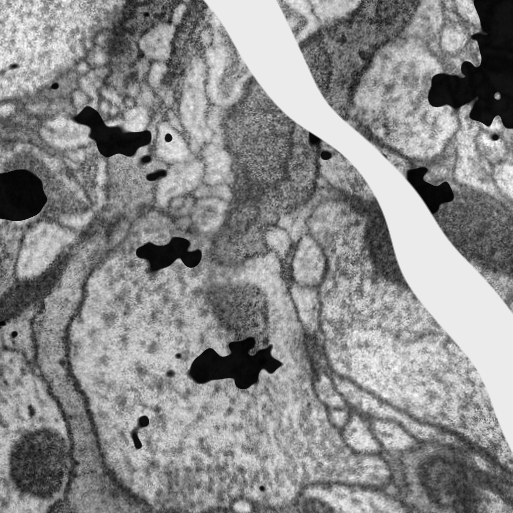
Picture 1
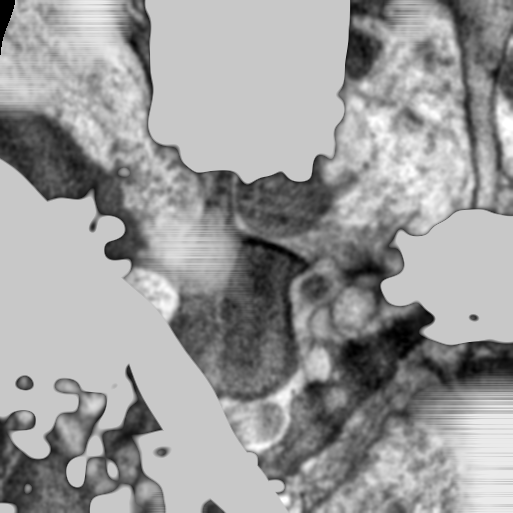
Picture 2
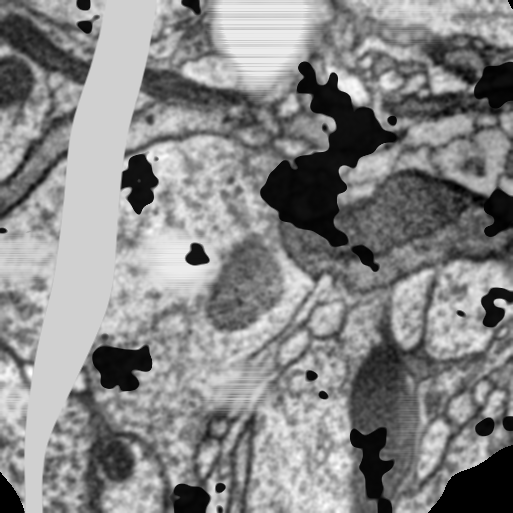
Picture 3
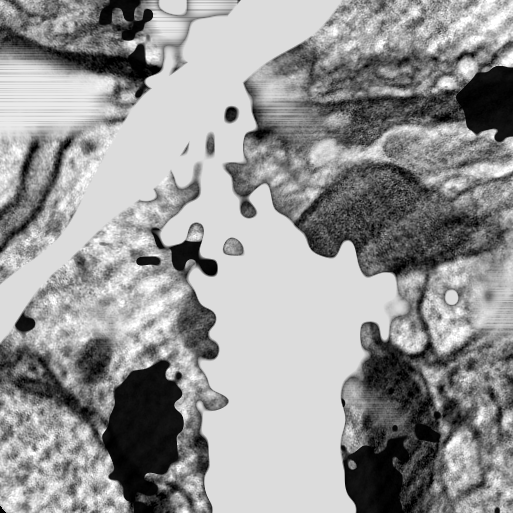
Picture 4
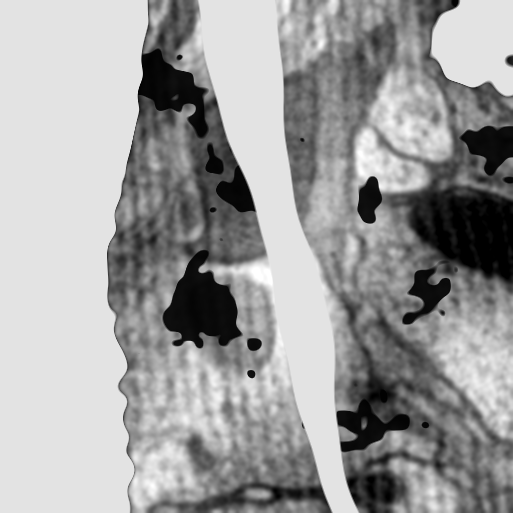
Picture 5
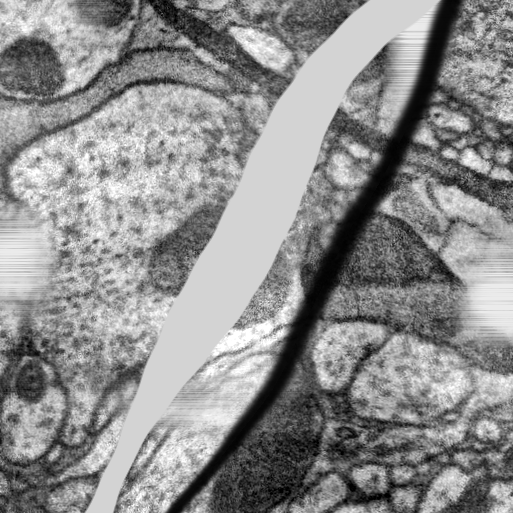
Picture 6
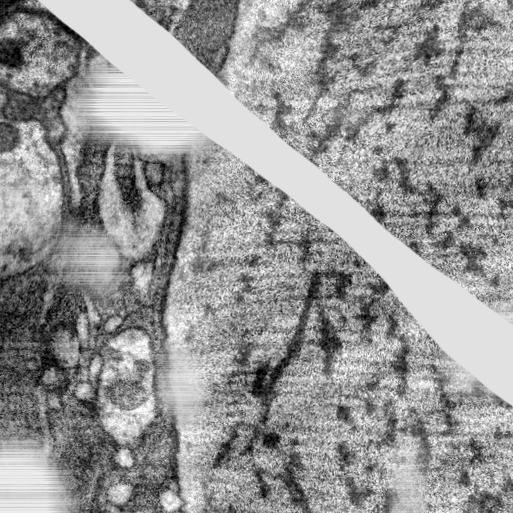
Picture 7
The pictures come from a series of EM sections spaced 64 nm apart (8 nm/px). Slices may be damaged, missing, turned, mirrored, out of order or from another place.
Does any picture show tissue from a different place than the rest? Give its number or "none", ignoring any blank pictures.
7

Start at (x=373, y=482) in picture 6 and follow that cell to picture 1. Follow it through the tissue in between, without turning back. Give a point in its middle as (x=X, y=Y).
(x=492, y=145)

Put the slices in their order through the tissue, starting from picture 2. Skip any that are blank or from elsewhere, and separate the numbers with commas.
2, 4, 5, 6, 3, 1

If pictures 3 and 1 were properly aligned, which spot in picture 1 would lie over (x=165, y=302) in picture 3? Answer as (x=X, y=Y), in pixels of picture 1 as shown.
(x=220, y=394)

